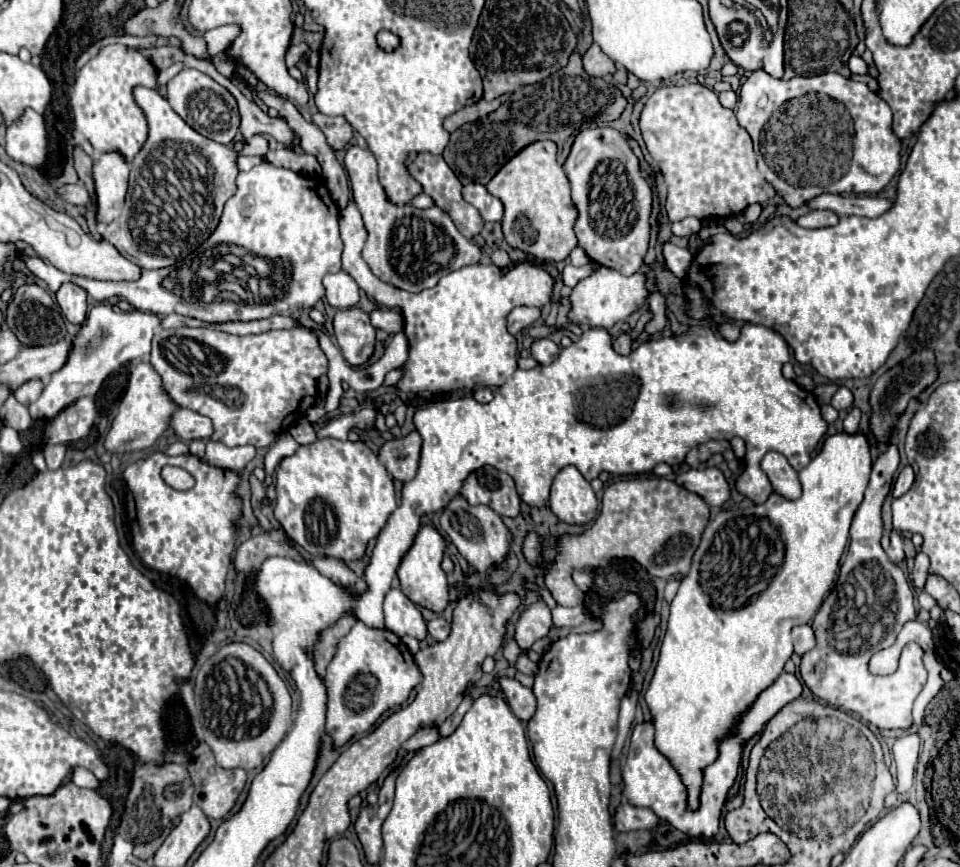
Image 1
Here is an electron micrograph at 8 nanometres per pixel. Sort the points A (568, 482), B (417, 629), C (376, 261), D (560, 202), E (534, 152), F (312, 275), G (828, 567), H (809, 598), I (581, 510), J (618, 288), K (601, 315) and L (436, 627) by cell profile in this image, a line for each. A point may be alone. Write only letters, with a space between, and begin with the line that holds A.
A I
B
C
D E
F
G H
J K
L

